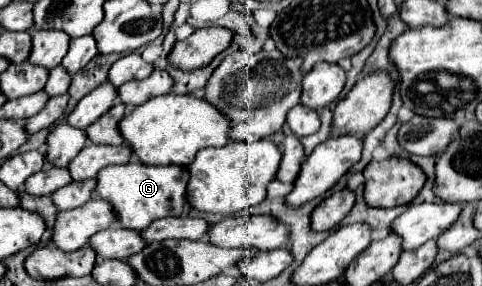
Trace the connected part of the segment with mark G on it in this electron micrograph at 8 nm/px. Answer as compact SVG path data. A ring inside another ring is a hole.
M131 161L127 165L111 165L97 175L97 195L115 207L117 219L123 227L133 231L145 231L153 221L163 217L181 217L191 211L187 201L189 169L179 165L143 165Z

